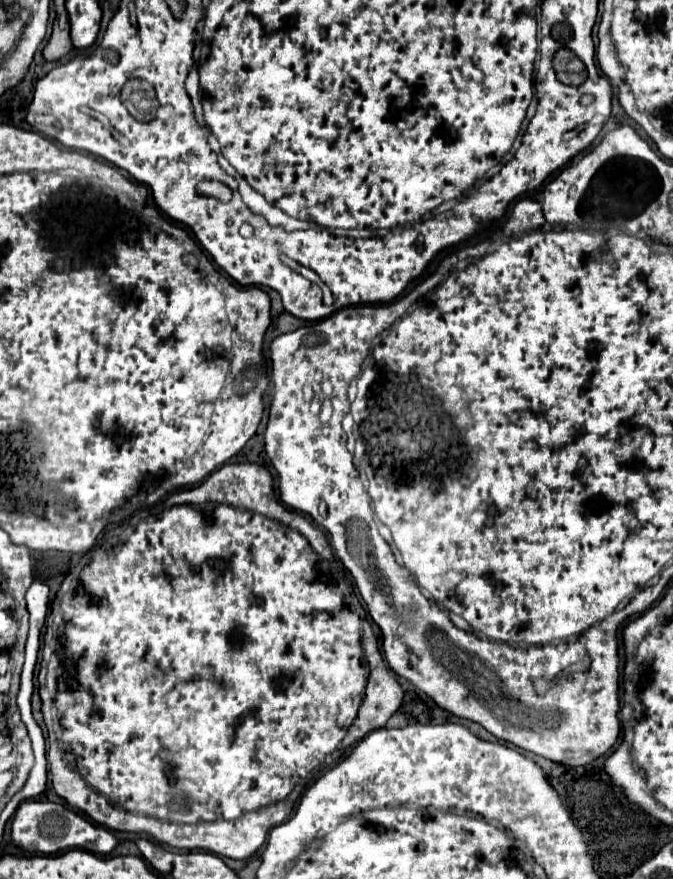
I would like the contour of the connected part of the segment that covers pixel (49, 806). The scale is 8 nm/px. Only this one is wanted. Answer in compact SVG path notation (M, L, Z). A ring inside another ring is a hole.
M23 801L13 819L11 841L25 851L45 853L45 855L67 851L71 847L83 847L91 853L105 855L111 853L117 845L117 837L109 829L87 821L83 815L61 803L51 803L51 801Z

